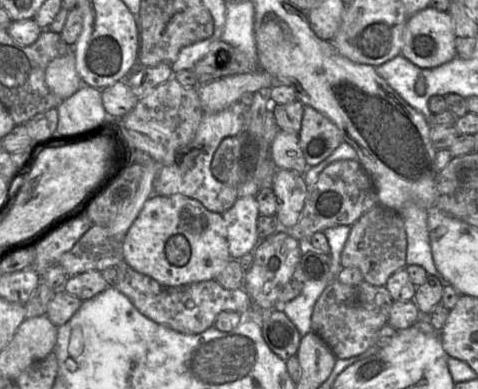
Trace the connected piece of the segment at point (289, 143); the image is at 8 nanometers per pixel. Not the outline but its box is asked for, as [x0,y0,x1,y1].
[270,130,309,175]

